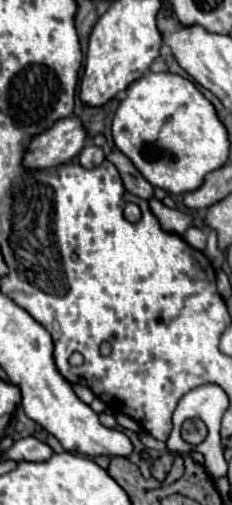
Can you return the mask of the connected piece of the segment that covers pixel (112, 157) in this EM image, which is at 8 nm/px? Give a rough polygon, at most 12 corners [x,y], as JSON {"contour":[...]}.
{"contour":[[121,153],[107,159],[117,167],[125,189],[141,199],[153,197],[153,185]]}

